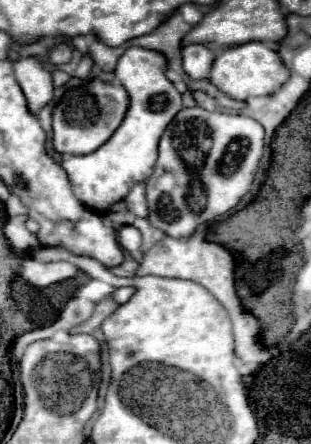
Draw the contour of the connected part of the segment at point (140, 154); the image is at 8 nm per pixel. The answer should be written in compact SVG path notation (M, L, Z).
M128 47L124 55L118 59L114 75L130 95L130 109L122 125L94 153L76 157L70 155L62 161L62 167L70 177L72 189L76 189L76 197L80 199L80 203L88 205L88 209L94 209L96 213L106 213L114 201L126 197L132 185L146 181L152 175L158 157L160 135L182 109L182 95L166 77L166 71L168 59L160 51Z

